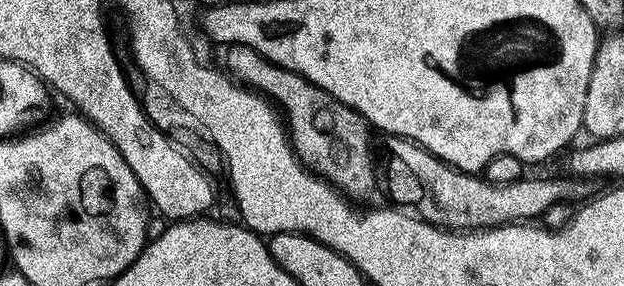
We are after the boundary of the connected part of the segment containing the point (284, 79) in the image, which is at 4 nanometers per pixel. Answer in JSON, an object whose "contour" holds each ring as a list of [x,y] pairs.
{"contour":[[[232,44],[223,53],[228,68],[226,71],[238,83],[268,96],[274,103],[281,103],[287,110],[285,118],[293,150],[305,166],[354,201],[359,202],[359,199],[372,194],[376,182],[377,185],[379,182],[376,161],[370,153],[368,155],[363,150],[357,150],[346,141],[367,130],[367,123],[357,110],[307,81],[301,74],[274,65],[249,45]]]}

